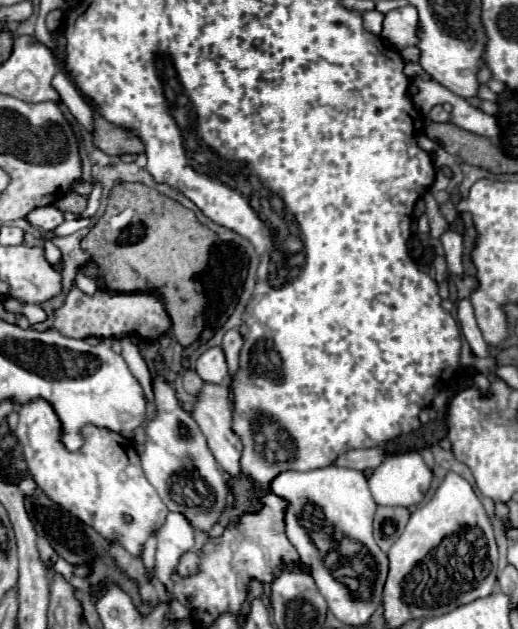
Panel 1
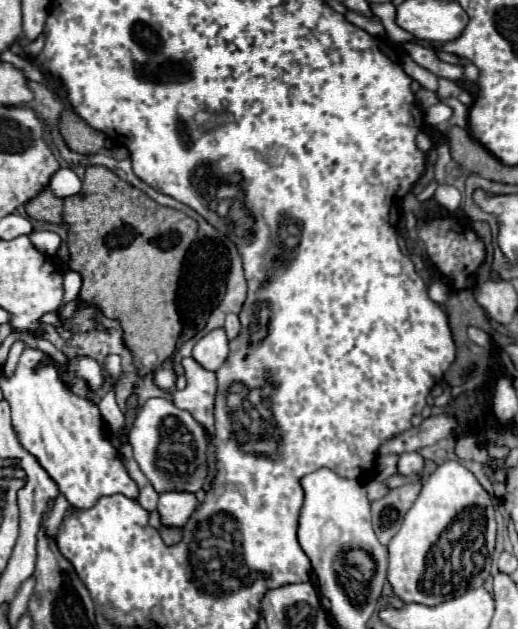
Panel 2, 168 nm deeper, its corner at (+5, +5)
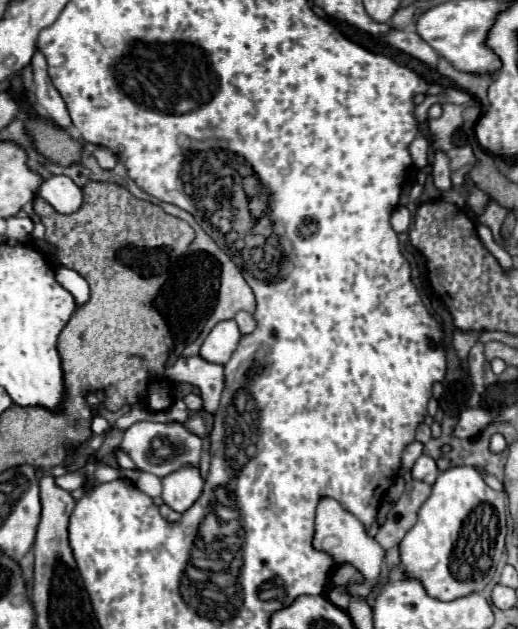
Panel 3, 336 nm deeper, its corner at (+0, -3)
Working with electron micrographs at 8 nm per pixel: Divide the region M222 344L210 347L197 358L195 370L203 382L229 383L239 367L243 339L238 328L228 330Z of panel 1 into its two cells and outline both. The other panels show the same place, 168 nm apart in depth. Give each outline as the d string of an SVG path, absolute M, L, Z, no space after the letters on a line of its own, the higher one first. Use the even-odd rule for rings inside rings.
M231 328L231 330L225 333L222 341L220 347L225 352L229 376L233 378L239 367L240 351L244 343L240 330L238 328Z
M210 347L197 358L195 370L203 382L229 383L230 376L222 347Z

